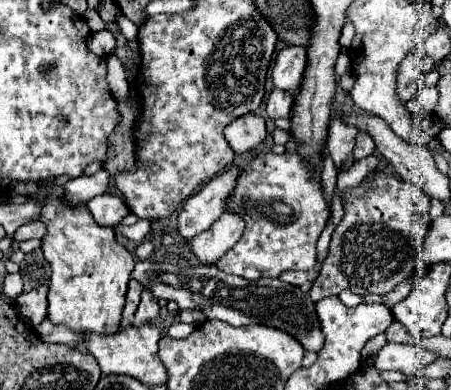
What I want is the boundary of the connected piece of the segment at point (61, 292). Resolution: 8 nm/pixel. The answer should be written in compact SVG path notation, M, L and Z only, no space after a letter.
M54 187L52 191L40 191L34 197L44 197L46 207L42 209L40 221L48 227L46 237L42 239L42 253L50 263L50 293L48 293L48 319L54 325L66 325L72 333L84 339L86 333L98 335L114 335L122 327L122 309L126 303L128 281L134 269L134 257L114 239L114 229L96 225L94 217L90 215L86 205L68 207L62 205L62 187Z

